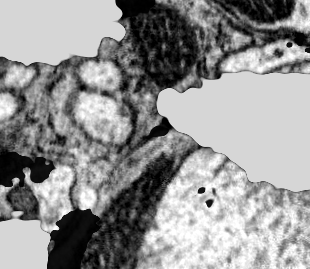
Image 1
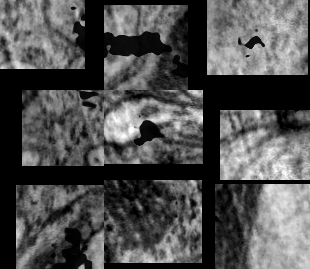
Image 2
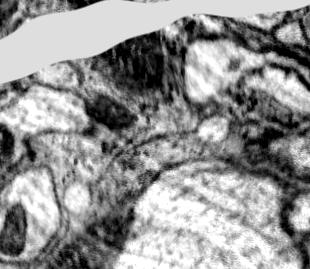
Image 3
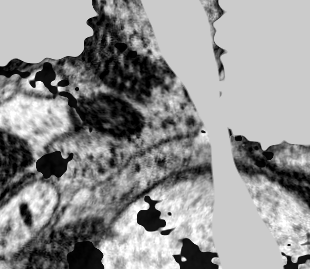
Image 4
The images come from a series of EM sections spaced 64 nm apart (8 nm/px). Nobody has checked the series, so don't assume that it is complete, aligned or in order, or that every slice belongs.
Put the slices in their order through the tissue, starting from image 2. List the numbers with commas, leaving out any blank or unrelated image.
2, 1, 3, 4

